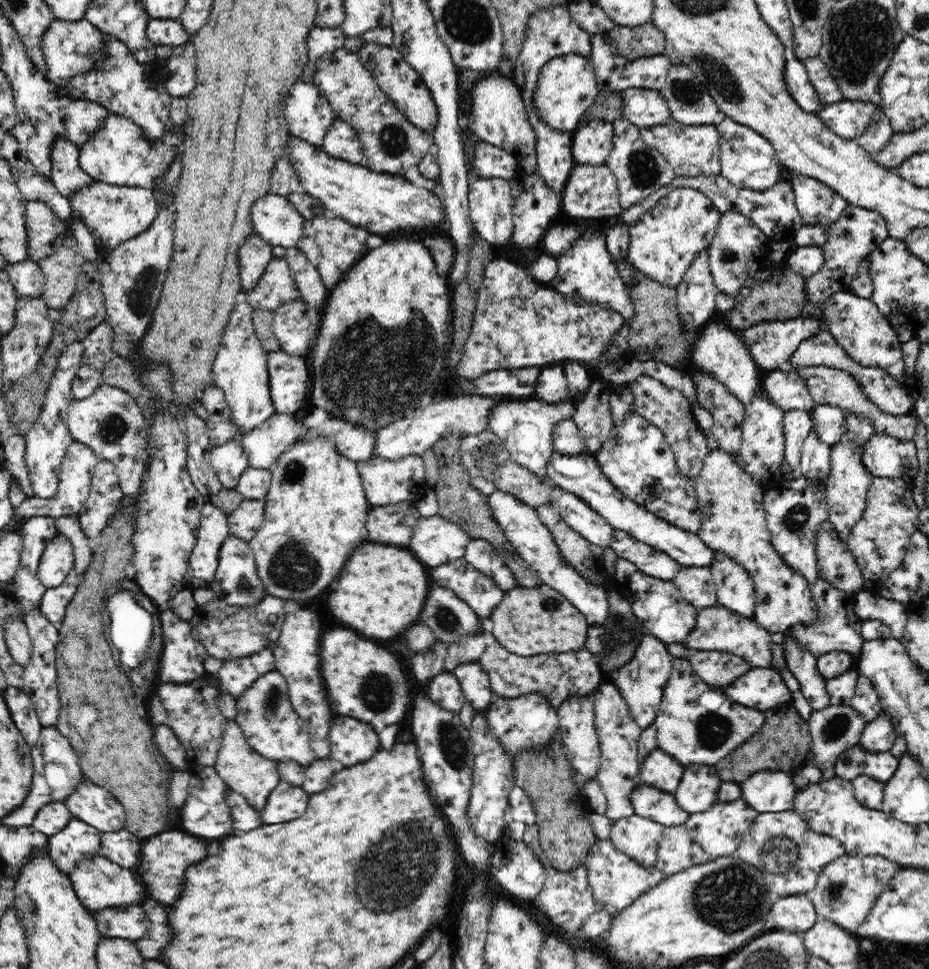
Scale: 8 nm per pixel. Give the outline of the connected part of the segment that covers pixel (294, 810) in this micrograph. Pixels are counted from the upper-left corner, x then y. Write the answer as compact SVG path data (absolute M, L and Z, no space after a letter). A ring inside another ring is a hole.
M281 780L267 798L268 804L260 814L264 824L280 824L294 820L306 812L308 794L301 786L295 787Z

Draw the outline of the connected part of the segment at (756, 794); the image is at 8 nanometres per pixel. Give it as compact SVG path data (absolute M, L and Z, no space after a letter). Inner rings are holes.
M761 771L741 784L742 799L759 813L793 810L797 788L785 772Z

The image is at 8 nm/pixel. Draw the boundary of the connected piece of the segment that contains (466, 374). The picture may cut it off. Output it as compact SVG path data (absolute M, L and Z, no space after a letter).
M495 258L486 266L485 272L483 273L483 281L478 290L476 310L471 316L471 327L466 342L463 344L459 360L460 362L458 362L457 376L460 378L466 378L467 380L476 380L476 378L480 378L480 376L483 376L486 372L494 372L494 370L512 370L529 367L544 368L545 366L561 364L566 360L576 360L581 364L596 362L598 356L600 356L602 352L606 352L606 346L610 344L612 336L614 336L616 332L620 332L622 326L624 326L624 315L619 314L618 312L613 312L613 310L607 310L606 308L599 308L599 306L591 306L590 303L583 302L582 300L567 298L560 292L552 290L548 285L543 285L541 282L534 279L529 272L524 268L521 268L519 264L509 260Z

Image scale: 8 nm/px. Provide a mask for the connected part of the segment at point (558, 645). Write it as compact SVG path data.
M516 586L505 591L502 602L492 610L488 630L508 651L518 656L560 654L584 649L588 640L588 621L576 606L551 586Z

